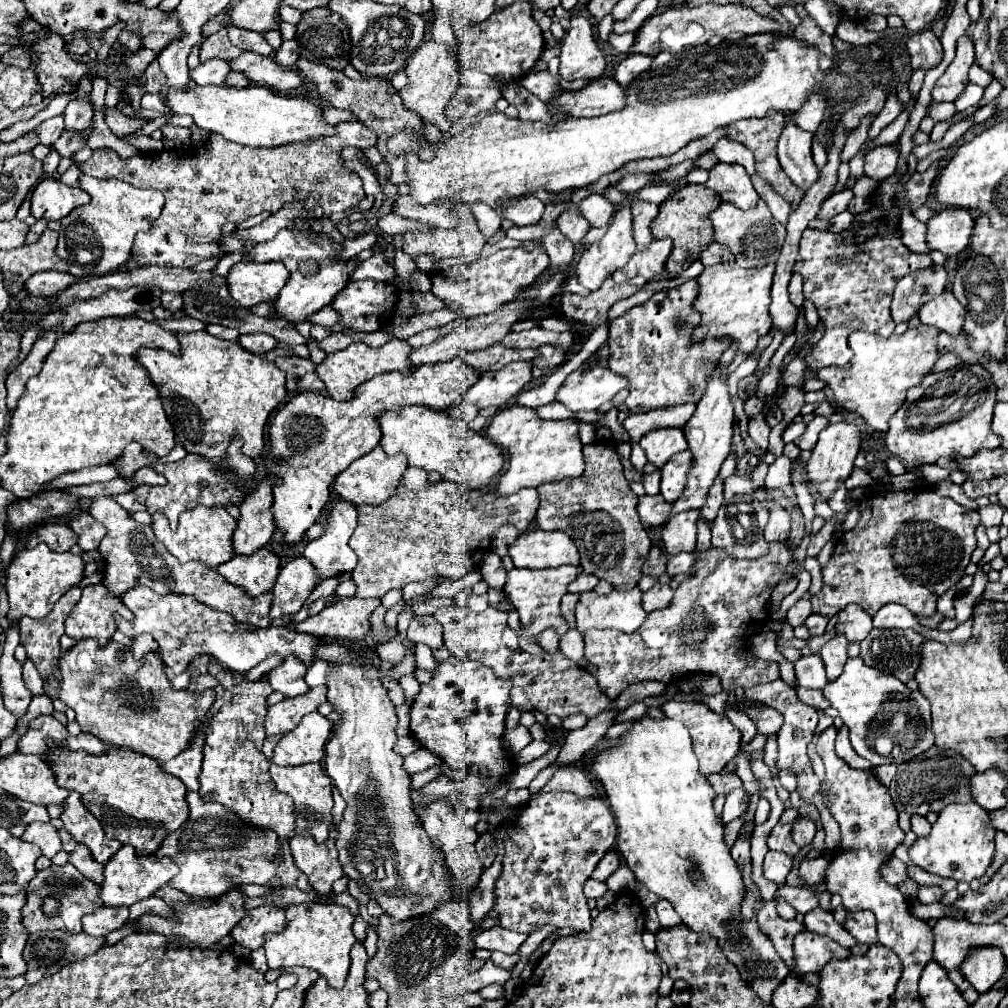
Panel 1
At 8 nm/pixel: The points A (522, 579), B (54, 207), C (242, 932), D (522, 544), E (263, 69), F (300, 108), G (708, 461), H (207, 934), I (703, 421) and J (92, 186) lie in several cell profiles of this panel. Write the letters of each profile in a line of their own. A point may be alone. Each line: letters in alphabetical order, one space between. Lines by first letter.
A
B
C
D
E
F
G I
H
J

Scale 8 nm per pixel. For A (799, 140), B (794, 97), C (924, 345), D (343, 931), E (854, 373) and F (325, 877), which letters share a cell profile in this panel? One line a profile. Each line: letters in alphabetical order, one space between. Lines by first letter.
A
B
C E
D
F

